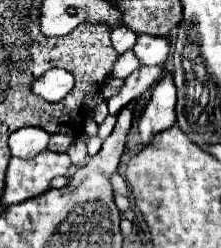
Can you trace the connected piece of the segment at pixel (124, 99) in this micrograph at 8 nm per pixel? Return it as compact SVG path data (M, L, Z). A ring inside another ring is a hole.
M140 66L138 72L132 72L124 80L124 86L120 88L120 92L108 100L110 114L118 116L122 108L126 108L130 102L140 98L150 86L154 86L154 82L160 78L160 74L162 74L160 66Z

